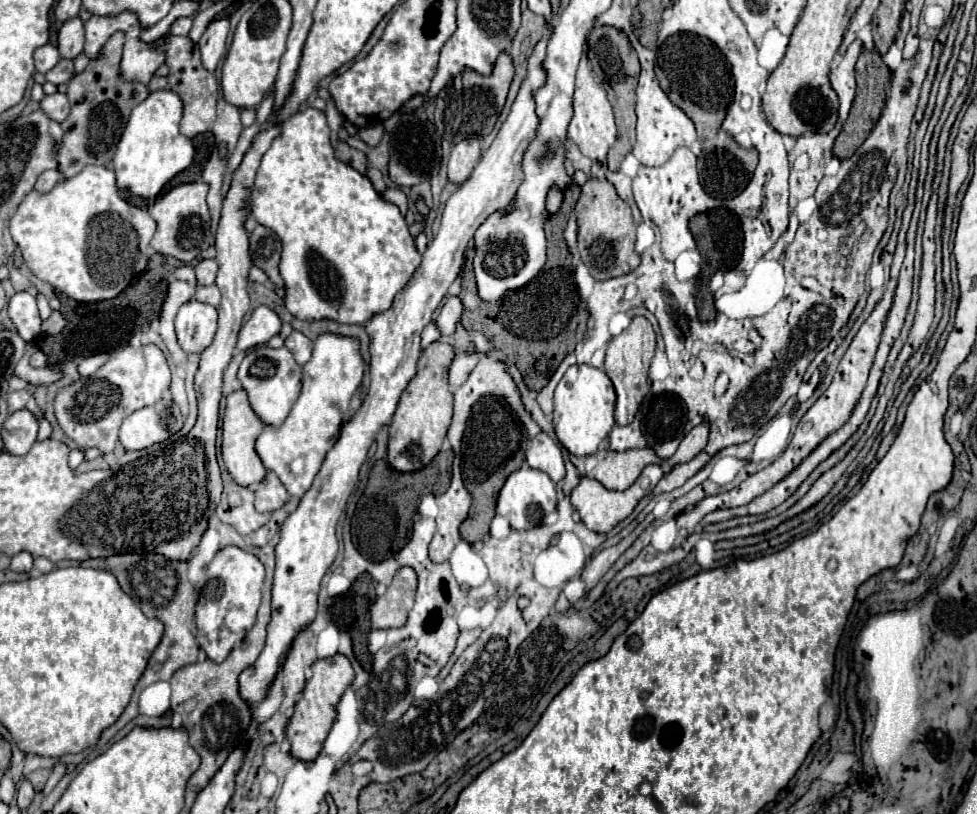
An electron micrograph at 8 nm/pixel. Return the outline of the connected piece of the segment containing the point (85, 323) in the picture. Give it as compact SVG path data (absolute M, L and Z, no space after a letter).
M157 253L149 259L149 267L137 279L137 283L127 287L119 297L115 297L111 301L77 303L73 299L67 299L61 293L57 293L57 297L61 301L61 313L63 313L67 325L57 335L43 335L43 337L35 339L37 347L47 355L47 365L71 361L79 355L87 357L87 355L97 355L97 353L109 353L109 351L115 351L115 349L127 345L135 331L139 331L145 323L151 323L153 319L157 319L161 315L161 307L167 297L167 277L169 277L167 261L163 255Z

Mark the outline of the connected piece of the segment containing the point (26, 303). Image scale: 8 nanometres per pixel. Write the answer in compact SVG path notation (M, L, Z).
M25 291L15 293L9 301L9 317L25 341L33 341L41 333L41 317L33 295Z

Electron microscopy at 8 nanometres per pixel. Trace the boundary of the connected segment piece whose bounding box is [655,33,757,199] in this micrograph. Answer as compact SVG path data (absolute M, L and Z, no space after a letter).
M677 33L659 47L655 73L667 97L695 123L699 141L703 143L703 153L697 161L697 169L705 193L715 199L737 197L753 177L753 171L757 167L757 151L743 149L729 133L721 133L721 123L725 119L735 89L727 59L709 39Z

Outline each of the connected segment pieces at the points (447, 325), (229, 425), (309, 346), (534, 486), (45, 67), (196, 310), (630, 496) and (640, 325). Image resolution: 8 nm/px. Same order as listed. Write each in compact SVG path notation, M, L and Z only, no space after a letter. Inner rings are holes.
M447 297L445 301L447 301L447 303L443 305L439 317L435 319L435 325L437 325L437 329L439 329L441 335L451 335L451 333L455 331L457 321L461 319L463 305L461 305L459 297Z
M243 389L231 393L227 397L227 405L225 405L225 417L223 417L223 443L221 443L221 453L223 453L223 461L227 471L231 473L231 477L235 479L237 485L243 487L251 487L251 485L259 485L267 473L265 465L261 463L259 455L255 453L255 439L259 437L259 433L263 431L263 421L257 417L257 413L251 409L251 403L247 399L247 393Z
M293 331L291 337L285 341L285 347L293 353L295 361L299 365L305 365L311 359L311 351L313 351L313 343L309 341L309 337L305 337L299 331Z
M523 465L519 471L511 473L505 481L499 499L497 499L497 513L509 517L513 529L531 529L543 523L543 519L557 507L557 495L555 495L555 483L549 479L547 473L531 469L529 465Z
M43 45L43 47L39 47L39 49L35 51L35 69L37 69L39 73L43 73L43 75L45 75L49 69L53 69L57 61L59 61L59 51L57 51L57 47L53 47L53 45Z
M191 299L179 309L175 329L185 353L203 353L217 331L217 309Z
M647 465L643 469L643 473L637 477L637 481L625 491L609 491L599 481L589 479L589 477L581 477L581 483L571 493L571 503L579 511L585 527L589 527L595 533L609 533L619 521L623 521L625 517L631 515L631 511L641 501L641 497L649 495L661 477L663 477L663 469L659 465Z
M633 317L631 325L621 335L609 341L607 355L605 355L605 373L615 385L615 421L619 425L627 425L633 421L643 397L651 389L649 363L653 359L653 353L655 353L655 331L645 317Z

